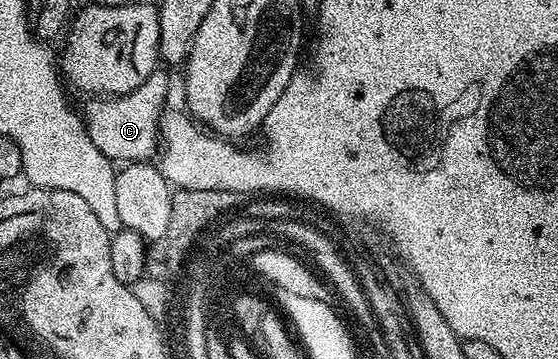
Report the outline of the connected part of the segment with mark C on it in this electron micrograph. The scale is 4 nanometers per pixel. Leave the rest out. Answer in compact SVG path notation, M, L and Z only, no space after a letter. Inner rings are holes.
M157 69L151 77L142 81L142 85L138 85L138 89L125 95L92 97L87 102L84 111L82 107L82 118L90 133L90 141L94 141L94 145L98 145L98 149L105 157L125 164L148 161L157 154L160 145L160 121L164 118L165 110L169 106L168 79L163 75L163 70Z

